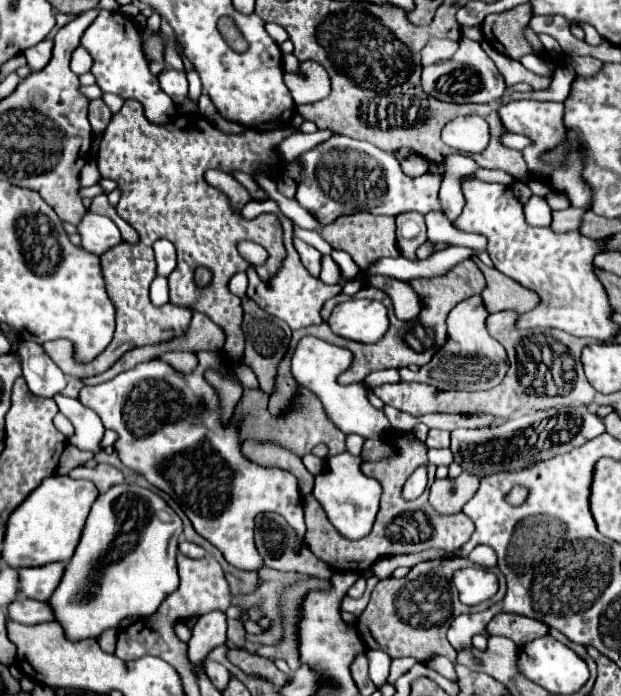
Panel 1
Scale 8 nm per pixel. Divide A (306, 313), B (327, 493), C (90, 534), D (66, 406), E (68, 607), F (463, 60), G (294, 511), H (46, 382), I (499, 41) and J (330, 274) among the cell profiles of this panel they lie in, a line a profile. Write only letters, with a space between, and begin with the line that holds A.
A
B
C E
D
F
G
H
I
J

